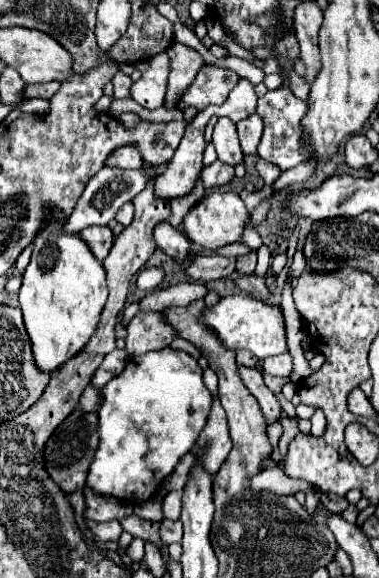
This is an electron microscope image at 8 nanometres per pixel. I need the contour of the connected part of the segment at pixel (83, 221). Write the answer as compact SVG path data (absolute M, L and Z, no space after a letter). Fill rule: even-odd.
M103 167L103 169L99 169L91 177L91 181L87 183L83 195L79 197L79 201L77 201L69 221L67 221L65 231L81 231L81 229L91 227L91 225L107 225L117 215L121 205L131 201L139 191L143 191L143 187L149 181L149 177L155 177L155 175L157 175L155 169L151 169L151 171L119 169L119 167Z

